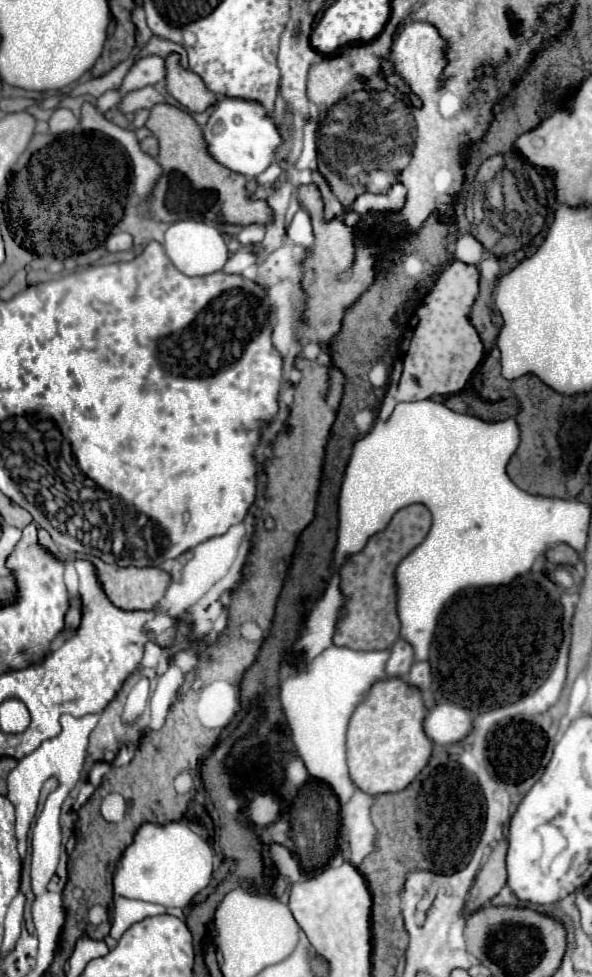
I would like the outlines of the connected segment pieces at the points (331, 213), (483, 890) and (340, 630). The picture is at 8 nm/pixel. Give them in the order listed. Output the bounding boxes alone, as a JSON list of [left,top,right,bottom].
[[312,172,342,220],[464,842,508,918],[334,504,432,650]]

